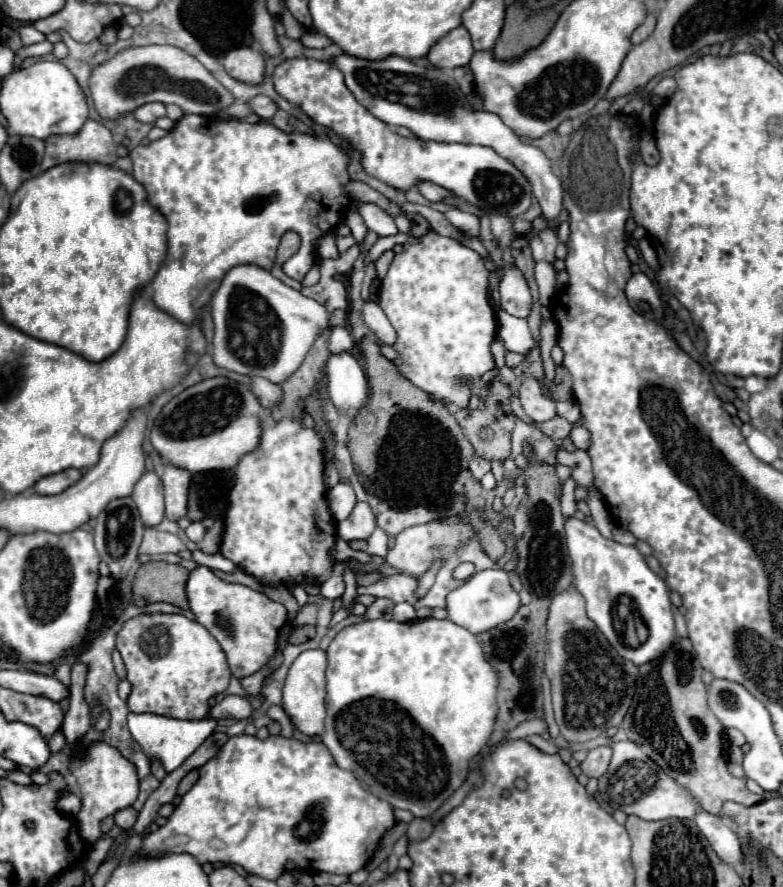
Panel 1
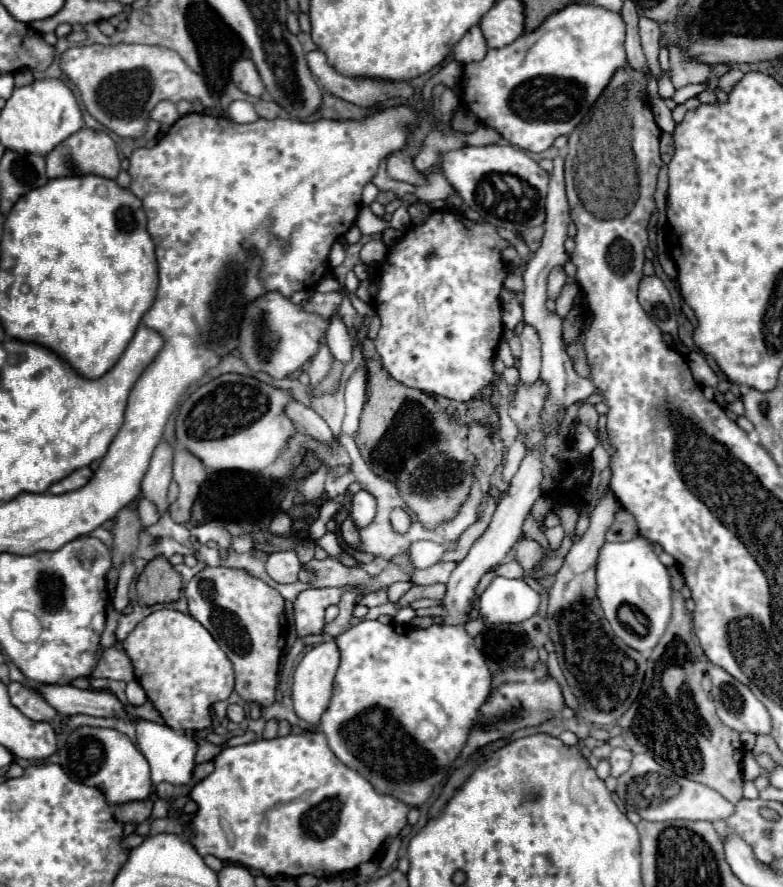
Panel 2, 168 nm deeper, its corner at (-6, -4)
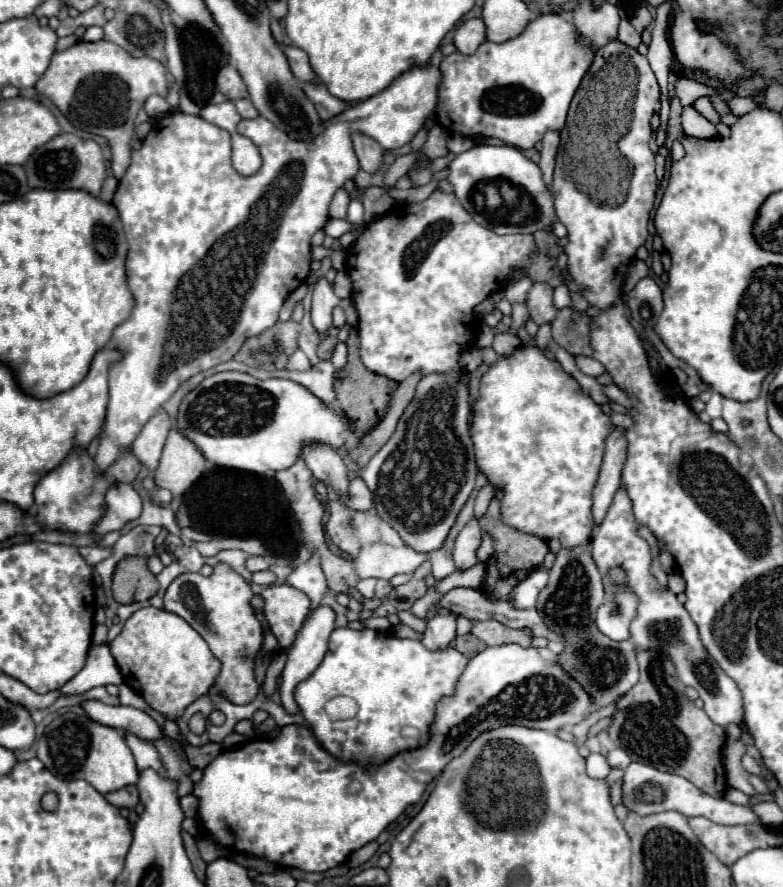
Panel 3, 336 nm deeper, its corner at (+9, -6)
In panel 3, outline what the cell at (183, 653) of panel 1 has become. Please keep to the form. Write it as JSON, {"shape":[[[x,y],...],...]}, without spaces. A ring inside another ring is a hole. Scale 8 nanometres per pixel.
{"shape":[[[155,607],[135,611],[127,619],[123,631],[109,643],[109,649],[119,665],[123,683],[135,689],[155,711],[171,721],[177,721],[195,699],[209,693],[221,669],[209,645],[185,619]]]}

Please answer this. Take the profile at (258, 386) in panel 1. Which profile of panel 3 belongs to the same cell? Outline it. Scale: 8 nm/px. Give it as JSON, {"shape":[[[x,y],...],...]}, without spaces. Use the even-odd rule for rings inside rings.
{"shape":[[[309,441],[309,443],[305,443],[301,457],[307,463],[307,467],[313,471],[313,475],[319,481],[335,487],[345,501],[347,485],[349,485],[349,471],[345,467],[341,455],[325,443]]]}

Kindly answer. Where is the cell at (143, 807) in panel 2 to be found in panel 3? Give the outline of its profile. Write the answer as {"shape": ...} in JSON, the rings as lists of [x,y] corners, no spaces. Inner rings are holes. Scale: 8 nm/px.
{"shape":[[[129,785],[129,787],[123,787],[119,791],[107,793],[105,799],[119,809],[135,809],[135,805],[139,803],[139,791],[135,785]]]}

